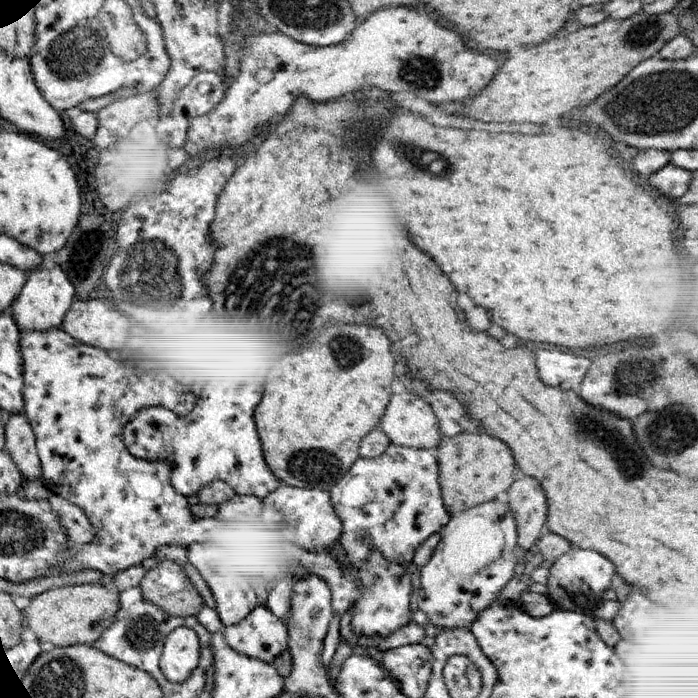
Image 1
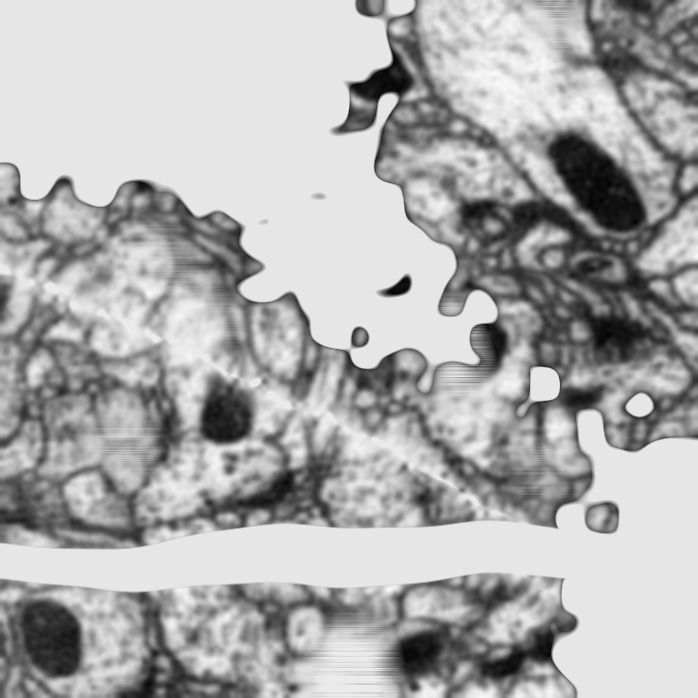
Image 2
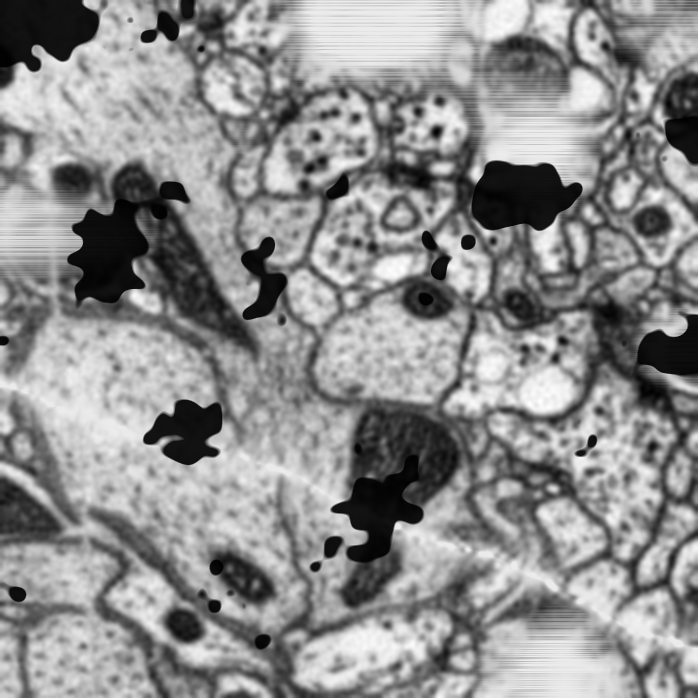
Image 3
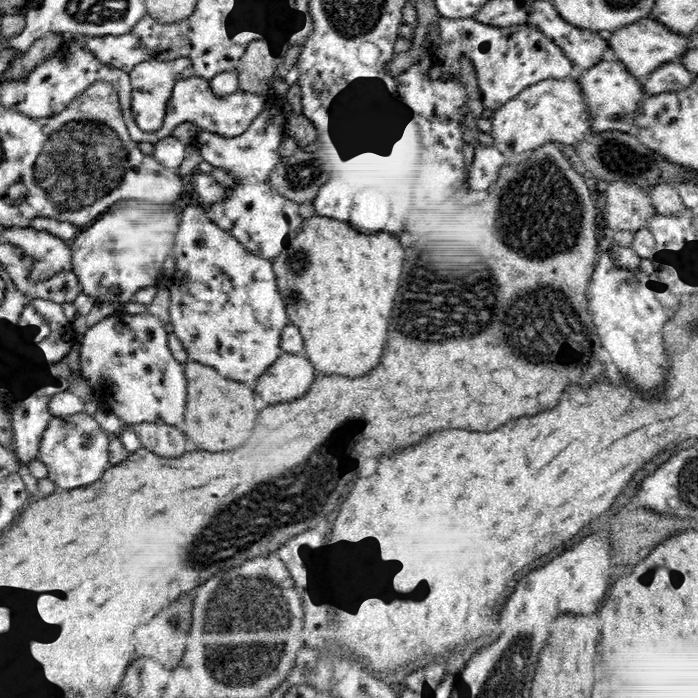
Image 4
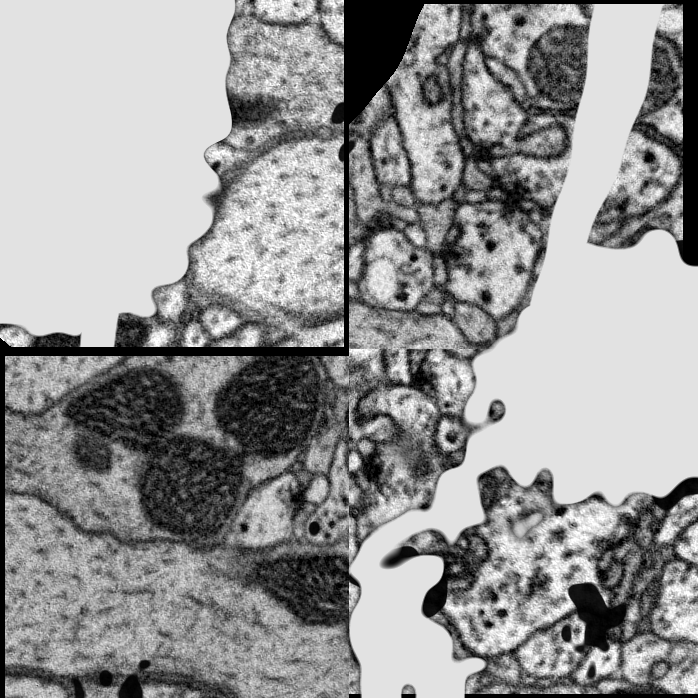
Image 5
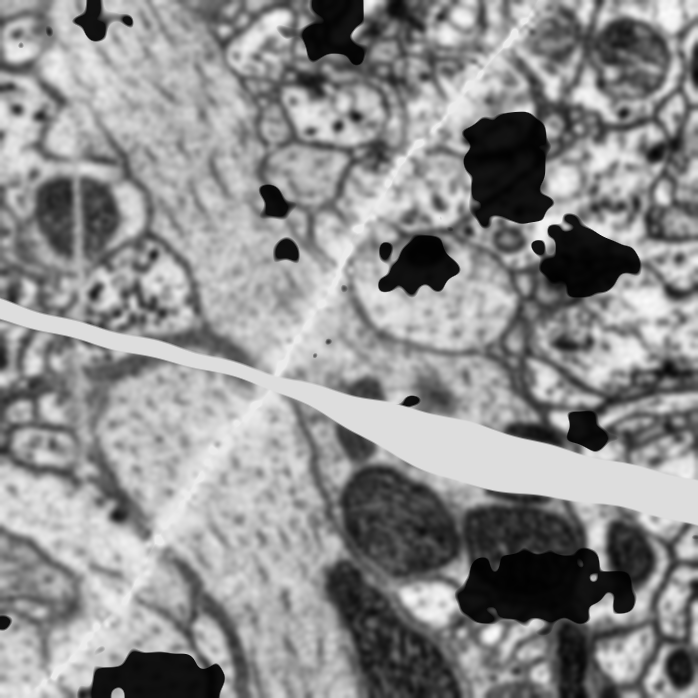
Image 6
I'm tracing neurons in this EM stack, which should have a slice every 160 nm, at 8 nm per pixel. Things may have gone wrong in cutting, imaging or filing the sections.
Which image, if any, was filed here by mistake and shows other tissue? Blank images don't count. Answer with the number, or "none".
2

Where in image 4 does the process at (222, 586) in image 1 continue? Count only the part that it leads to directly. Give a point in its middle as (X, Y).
(265, 221)

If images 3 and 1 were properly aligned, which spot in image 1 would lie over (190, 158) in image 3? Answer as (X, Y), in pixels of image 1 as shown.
(586, 505)

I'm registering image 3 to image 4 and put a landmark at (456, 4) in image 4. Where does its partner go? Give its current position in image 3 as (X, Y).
(688, 452)

